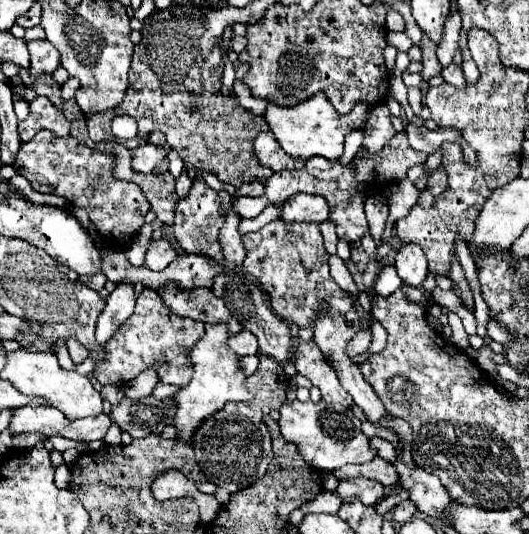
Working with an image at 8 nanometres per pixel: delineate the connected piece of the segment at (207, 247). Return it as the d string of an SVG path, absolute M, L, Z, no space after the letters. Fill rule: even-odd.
M196 178L188 198L178 200L178 204L176 204L176 220L174 220L172 228L174 228L174 236L176 236L176 240L180 244L180 248L186 254L202 254L202 256L208 256L214 262L222 264L224 256L222 256L222 246L218 244L218 230L224 224L224 218L228 214L230 204L232 204L232 198L230 198L230 194L226 190L216 192L216 190L208 188L206 182Z

